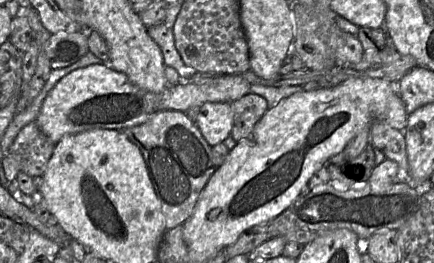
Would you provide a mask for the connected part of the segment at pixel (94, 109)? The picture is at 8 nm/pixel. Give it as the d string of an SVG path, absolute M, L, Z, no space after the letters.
M107 63L76 69L61 78L46 95L35 120L39 129L53 143L68 134L94 129L123 130L146 121L151 115L164 111L186 112L206 102L232 103L251 93L252 84L243 74L220 75L205 84L169 85L161 93L143 90L133 84L126 74L112 69Z

